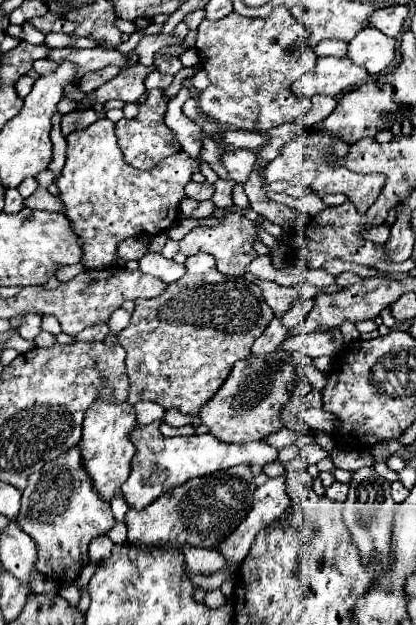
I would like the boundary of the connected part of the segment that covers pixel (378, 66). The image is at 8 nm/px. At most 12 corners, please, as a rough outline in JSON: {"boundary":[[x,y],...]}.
{"boundary":[[367,26],[349,42],[351,62],[379,74],[395,62],[395,38]]}

